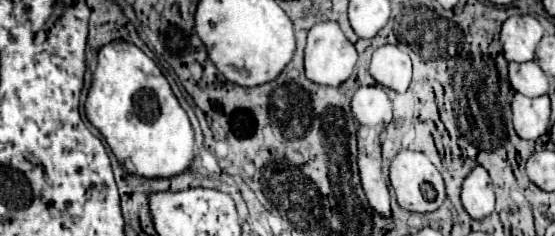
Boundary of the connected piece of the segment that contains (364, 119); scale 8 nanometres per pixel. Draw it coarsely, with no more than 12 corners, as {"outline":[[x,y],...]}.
{"outline":[[380,85],[352,97],[358,129],[358,169],[374,211],[390,217],[382,181],[380,131],[392,103]]}

